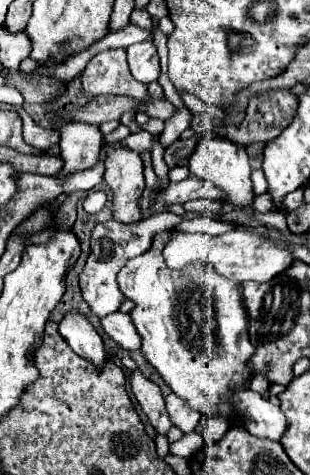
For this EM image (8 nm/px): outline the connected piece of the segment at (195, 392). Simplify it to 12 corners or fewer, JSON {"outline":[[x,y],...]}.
{"outline":[[161,234],[117,282],[141,354],[215,418],[251,378],[241,286],[171,270]]}

